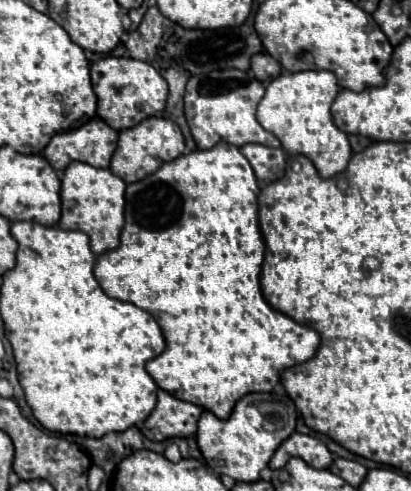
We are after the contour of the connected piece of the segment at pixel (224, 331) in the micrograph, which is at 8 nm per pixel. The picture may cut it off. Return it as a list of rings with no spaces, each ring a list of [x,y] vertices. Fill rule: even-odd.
[[[218,143],[206,151],[192,151],[190,155],[182,155],[182,157],[162,165],[150,177],[144,177],[142,181],[126,187],[126,223],[122,229],[120,247],[114,251],[106,251],[104,255],[98,255],[98,261],[94,267],[94,275],[96,275],[100,287],[104,289],[104,293],[108,297],[128,301],[128,303],[148,311],[150,315],[154,315],[154,319],[158,321],[158,325],[164,333],[164,339],[166,339],[166,349],[162,355],[158,355],[146,363],[146,371],[156,381],[156,385],[162,391],[178,397],[180,401],[194,403],[194,405],[214,413],[222,421],[226,421],[226,417],[230,417],[236,401],[242,399],[244,395],[248,395],[248,393],[272,393],[280,383],[282,371],[312,359],[318,351],[318,345],[320,345],[320,337],[314,329],[300,325],[300,323],[292,321],[290,317],[286,317],[284,313],[272,309],[266,303],[266,299],[262,297],[260,267],[262,267],[266,245],[264,245],[260,225],[258,225],[258,193],[260,193],[260,187],[258,187],[256,175],[252,171],[248,159],[240,153],[238,147],[234,147],[230,143]]]

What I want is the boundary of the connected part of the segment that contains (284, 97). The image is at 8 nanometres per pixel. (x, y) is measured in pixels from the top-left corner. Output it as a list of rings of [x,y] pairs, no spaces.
[[[284,71],[268,85],[256,113],[258,123],[280,139],[284,151],[306,155],[322,177],[334,177],[342,173],[352,157],[350,141],[346,133],[334,125],[330,113],[338,91],[340,85],[336,81],[336,75],[330,71]]]

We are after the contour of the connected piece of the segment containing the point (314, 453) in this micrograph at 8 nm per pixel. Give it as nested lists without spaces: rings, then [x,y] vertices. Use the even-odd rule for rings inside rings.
[[[292,433],[274,453],[274,457],[270,459],[270,469],[282,469],[290,457],[302,457],[308,465],[314,465],[316,469],[328,469],[332,459],[332,453],[328,451],[328,447],[310,435],[302,435],[302,433]]]

